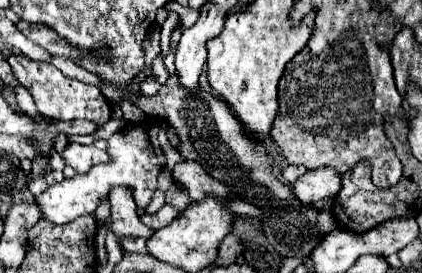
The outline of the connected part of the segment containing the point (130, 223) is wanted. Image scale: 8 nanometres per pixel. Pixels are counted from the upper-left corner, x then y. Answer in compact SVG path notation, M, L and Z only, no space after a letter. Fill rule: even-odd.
M115 186L109 192L109 204L111 204L111 230L121 242L123 238L145 238L149 240L155 230L147 228L139 214L137 204L133 202L129 190Z

